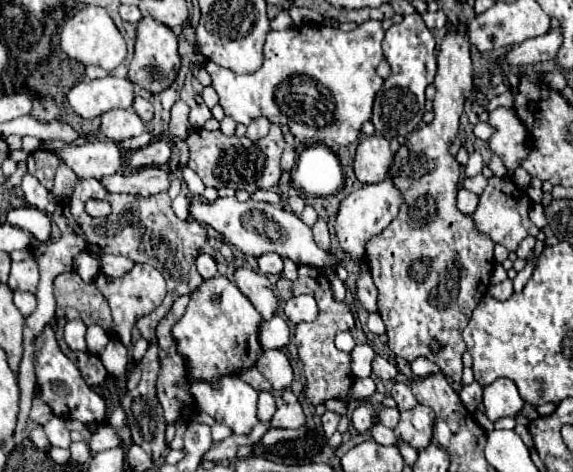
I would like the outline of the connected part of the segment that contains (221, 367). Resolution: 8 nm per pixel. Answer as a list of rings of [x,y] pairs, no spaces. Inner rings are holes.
[[[221,275],[203,281],[203,285],[191,293],[183,319],[173,327],[173,337],[185,357],[189,375],[199,381],[215,381],[223,375],[237,375],[253,367],[263,351],[257,339],[261,321],[261,315],[233,281]]]

